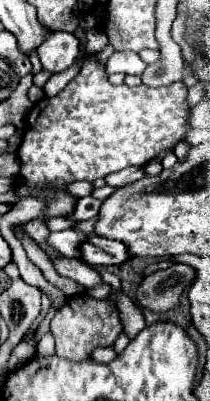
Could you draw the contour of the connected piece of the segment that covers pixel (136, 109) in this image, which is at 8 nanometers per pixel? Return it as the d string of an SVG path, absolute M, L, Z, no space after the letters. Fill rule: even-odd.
M88 53L84 57L82 69L78 75L54 97L44 97L38 101L28 119L26 119L26 133L18 147L20 171L18 171L18 185L28 187L32 197L42 199L46 203L40 221L50 217L70 217L74 213L76 197L72 197L66 187L74 181L96 181L114 171L122 171L124 167L136 165L144 167L150 163L160 151L172 149L182 135L186 133L186 119L190 109L186 107L186 87L184 83L172 83L168 87L128 87L128 85L112 85L106 75L106 65L98 63L96 53Z

